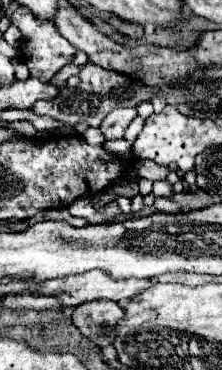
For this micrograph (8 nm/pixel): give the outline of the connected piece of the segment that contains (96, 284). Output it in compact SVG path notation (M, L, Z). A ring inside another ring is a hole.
M93 270L87 274L71 274L63 278L53 278L41 284L41 294L51 294L61 300L63 306L75 308L77 304L91 302L91 300L127 300L143 290L149 288L149 280L111 280L107 274Z

